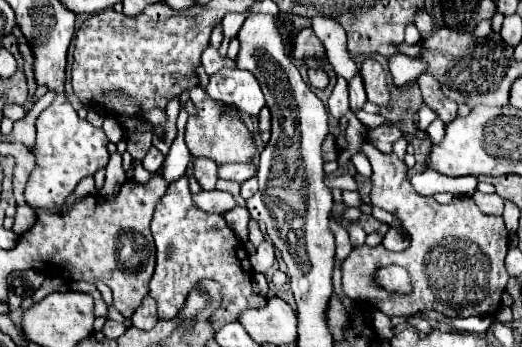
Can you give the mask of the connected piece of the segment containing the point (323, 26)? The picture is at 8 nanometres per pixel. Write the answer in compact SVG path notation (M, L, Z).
M315 17L311 23L313 23L313 33L325 47L325 55L333 71L345 79L351 79L357 73L357 65L353 63L347 51L347 39L345 39L343 27L323 17Z

